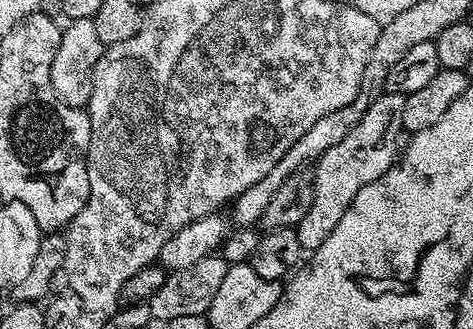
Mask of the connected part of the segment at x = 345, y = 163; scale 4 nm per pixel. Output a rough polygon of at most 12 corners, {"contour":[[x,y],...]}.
{"contour":[[405,97],[371,102],[315,161],[315,198],[296,226],[323,246],[355,194],[396,164]]}

